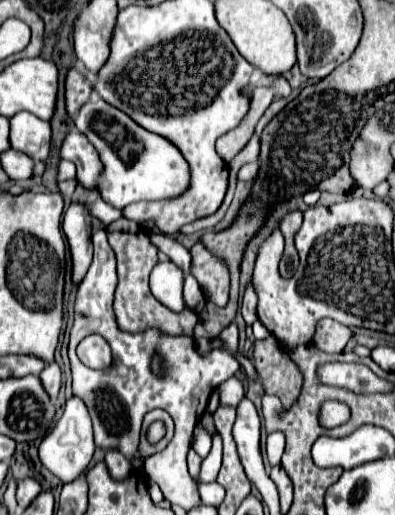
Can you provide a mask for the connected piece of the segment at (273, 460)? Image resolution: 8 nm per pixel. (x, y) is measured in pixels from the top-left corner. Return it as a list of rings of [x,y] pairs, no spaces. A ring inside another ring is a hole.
[[[281,431],[271,433],[271,435],[267,437],[267,447],[265,447],[265,451],[267,451],[267,461],[269,461],[271,465],[277,465],[279,459],[283,457],[283,455],[281,455],[283,449],[285,449],[285,435],[283,435]]]

